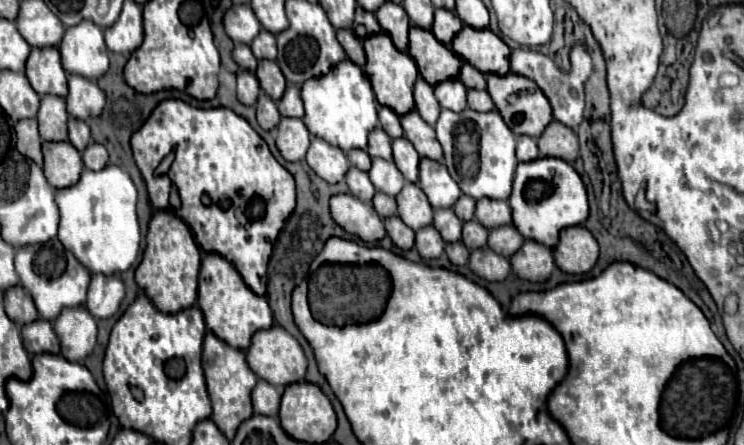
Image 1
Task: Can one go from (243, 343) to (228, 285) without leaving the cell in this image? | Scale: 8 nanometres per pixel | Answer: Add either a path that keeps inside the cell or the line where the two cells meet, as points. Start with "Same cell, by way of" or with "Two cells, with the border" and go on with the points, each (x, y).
Same cell, by way of (245, 328), (246, 314)

